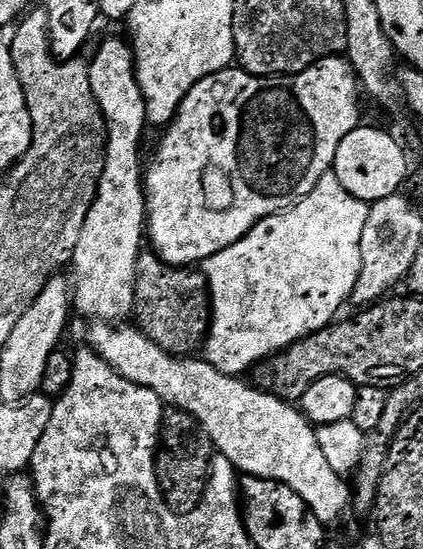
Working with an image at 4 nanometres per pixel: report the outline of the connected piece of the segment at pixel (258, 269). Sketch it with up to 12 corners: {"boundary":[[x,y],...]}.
{"boundary":[[331,172],[206,259],[205,361],[253,371],[339,317],[370,206]]}

